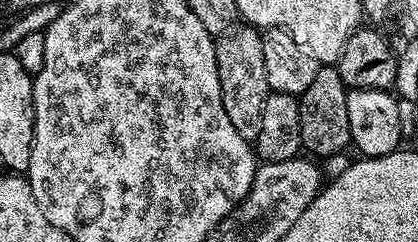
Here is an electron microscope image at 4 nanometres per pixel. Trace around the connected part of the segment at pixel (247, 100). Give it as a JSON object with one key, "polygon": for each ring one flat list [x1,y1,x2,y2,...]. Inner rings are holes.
{"polygon":[[242,24,223,34,214,43,216,48,216,68,222,85,222,103,228,120,236,127,236,132,248,140,260,136,260,120,264,112,264,100,271,94,268,72,264,72,264,48,262,34,251,25]]}

